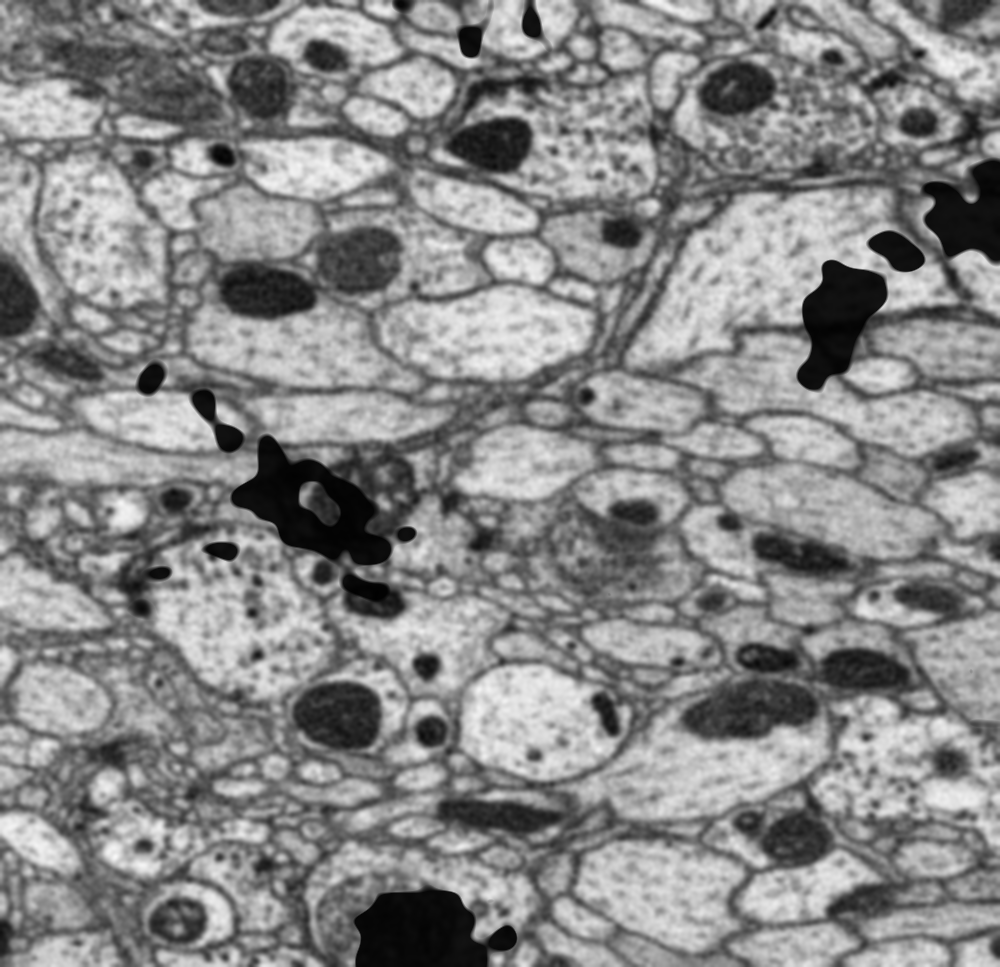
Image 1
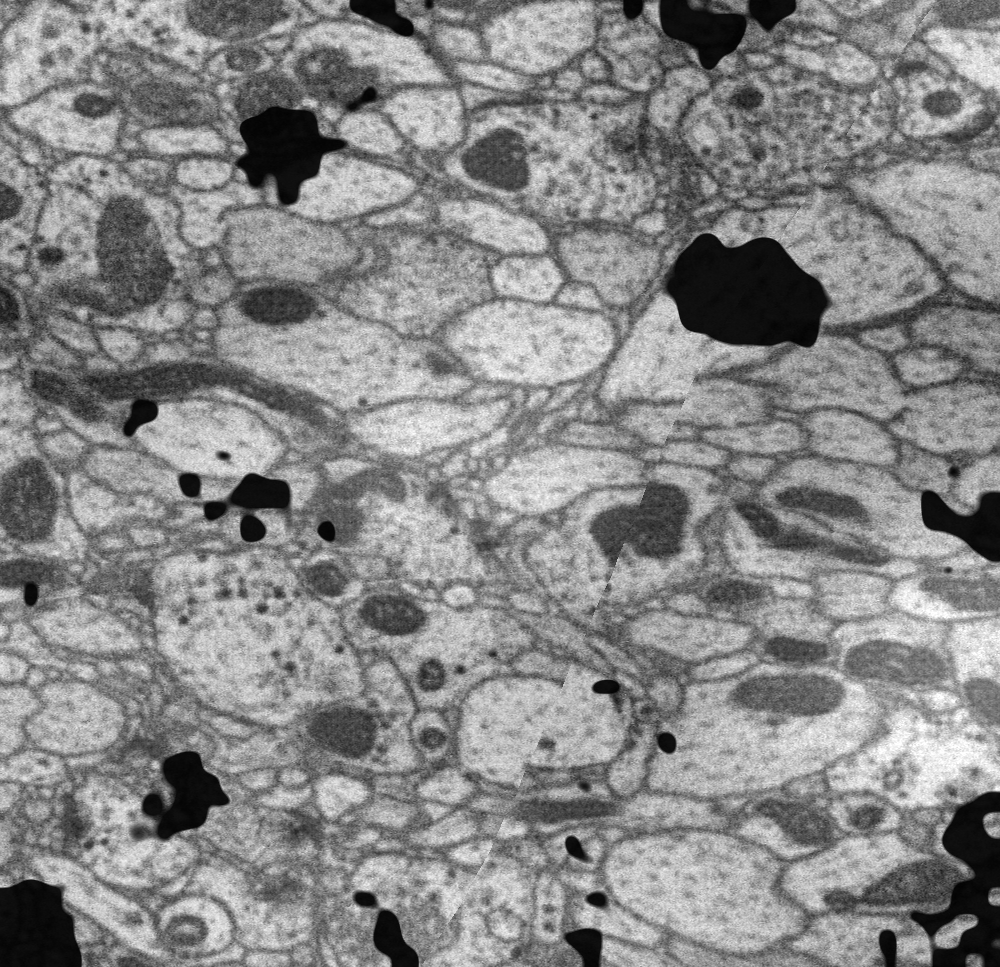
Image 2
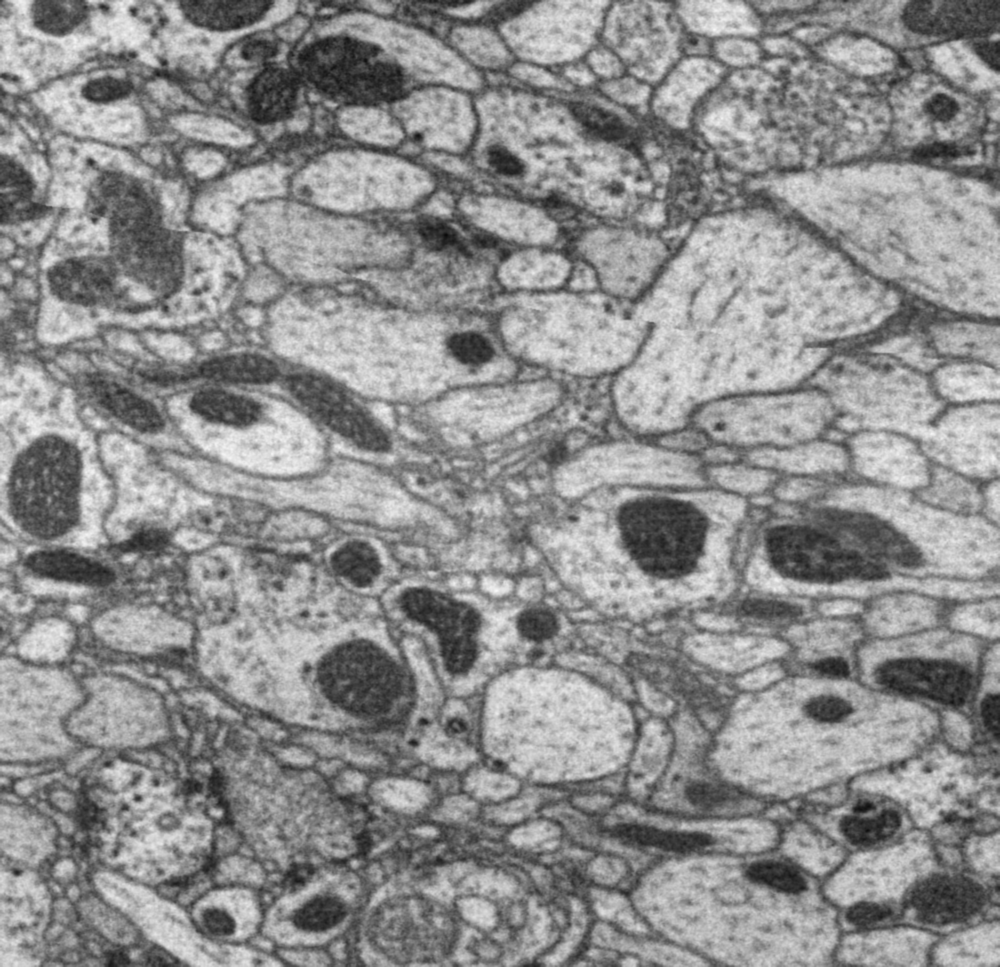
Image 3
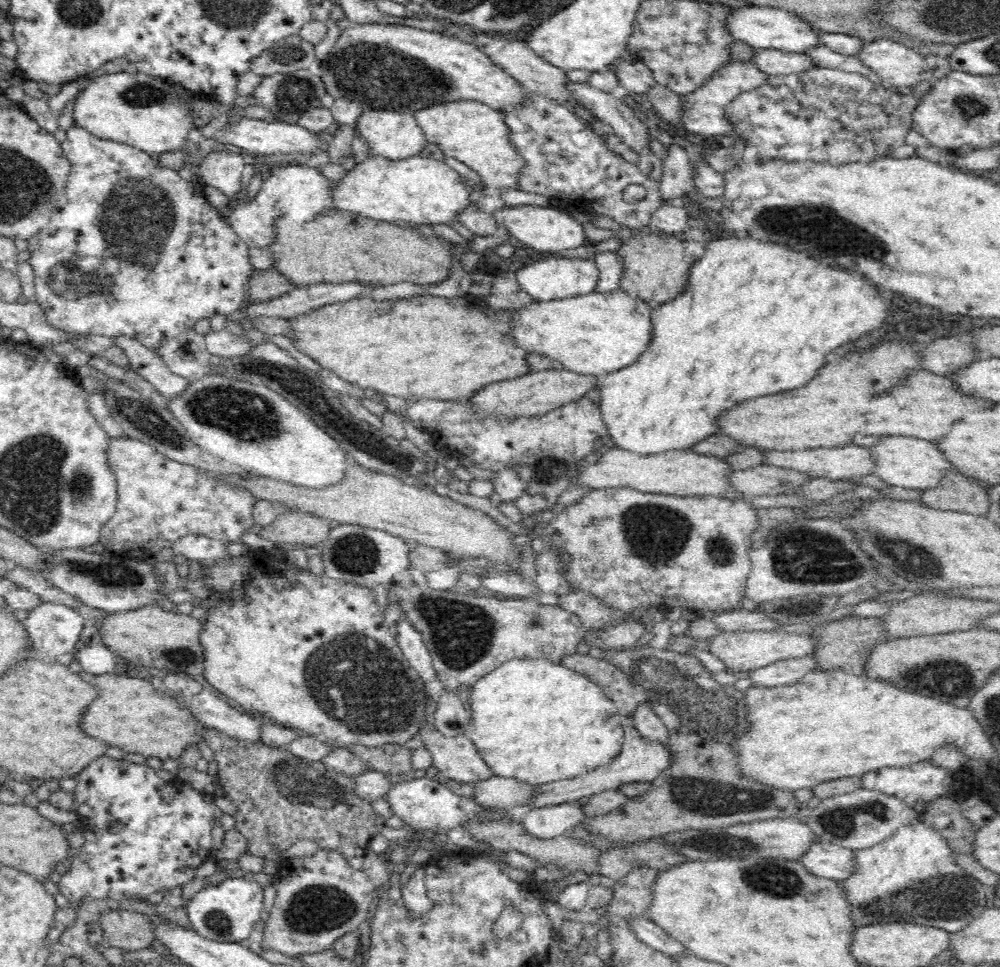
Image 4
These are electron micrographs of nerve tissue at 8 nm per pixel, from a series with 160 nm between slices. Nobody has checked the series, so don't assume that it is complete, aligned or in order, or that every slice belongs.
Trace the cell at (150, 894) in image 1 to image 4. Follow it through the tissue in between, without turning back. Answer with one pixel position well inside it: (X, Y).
(228, 912)

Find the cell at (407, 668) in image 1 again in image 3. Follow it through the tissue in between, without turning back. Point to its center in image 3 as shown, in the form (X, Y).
(472, 637)

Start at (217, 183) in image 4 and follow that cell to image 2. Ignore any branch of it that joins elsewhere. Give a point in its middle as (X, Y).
(204, 174)

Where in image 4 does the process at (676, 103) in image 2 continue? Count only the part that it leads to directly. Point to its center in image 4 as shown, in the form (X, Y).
(706, 116)

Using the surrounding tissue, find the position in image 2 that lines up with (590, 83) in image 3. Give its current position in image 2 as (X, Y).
(596, 97)

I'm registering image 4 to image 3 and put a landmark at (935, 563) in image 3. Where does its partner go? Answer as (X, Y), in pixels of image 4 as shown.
(923, 561)

